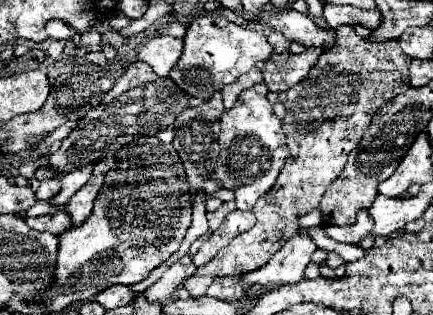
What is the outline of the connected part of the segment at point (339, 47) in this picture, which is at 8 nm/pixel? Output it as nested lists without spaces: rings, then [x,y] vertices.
[[[350,25],[336,29],[336,43],[330,53],[322,53],[308,79],[288,91],[284,105],[286,117],[282,125],[290,157],[286,159],[274,187],[254,205],[252,213],[256,215],[256,225],[234,237],[232,243],[220,249],[208,265],[200,267],[186,279],[184,287],[192,297],[202,297],[212,283],[212,277],[254,271],[272,259],[278,247],[296,233],[296,219],[318,209],[322,193],[344,169],[348,153],[360,143],[372,115],[382,107],[382,103],[408,91],[410,61],[410,55],[400,49],[396,39],[376,43],[362,39]]]

